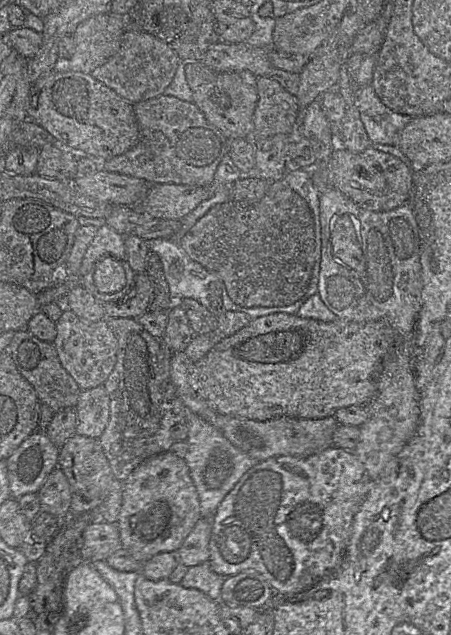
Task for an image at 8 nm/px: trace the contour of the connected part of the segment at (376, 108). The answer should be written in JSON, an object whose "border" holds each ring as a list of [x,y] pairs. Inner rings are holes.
{"border":[[[372,84],[357,90],[355,106],[372,143],[394,145],[395,135],[414,118],[387,107]]]}

